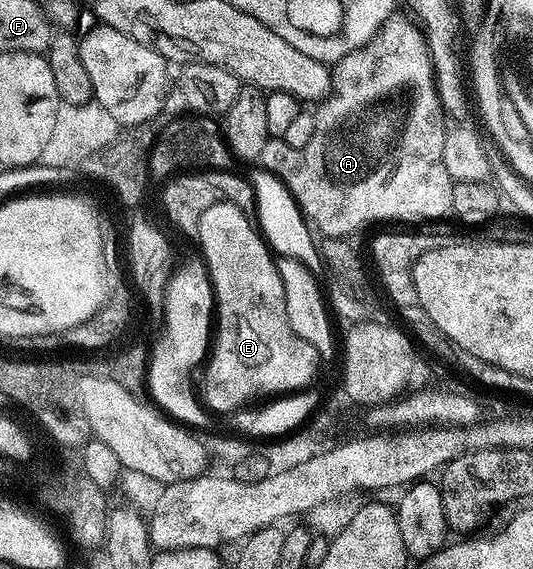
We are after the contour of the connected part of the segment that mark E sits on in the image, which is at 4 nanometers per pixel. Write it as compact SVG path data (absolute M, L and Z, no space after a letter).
M218 203L217 205L209 205L209 209L205 209L205 213L201 213L201 221L197 232L197 240L199 239L199 247L203 250L201 259L207 266L207 272L210 275L211 285L215 293L214 318L217 320L217 326L213 331L213 346L209 351L209 358L206 360L205 366L202 368L203 373L203 391L201 389L201 402L203 407L212 413L219 411L238 412L240 409L246 408L250 399L259 399L262 395L266 397L279 397L284 393L294 393L310 388L311 383L315 379L315 374L319 371L319 351L320 348L309 341L303 340L293 331L289 325L289 319L286 317L286 299L285 289L282 288L281 274L278 273L278 265L276 256L273 254L271 247L267 245L264 237L257 230L256 224L247 220L248 212L244 208L238 207L235 203Z

